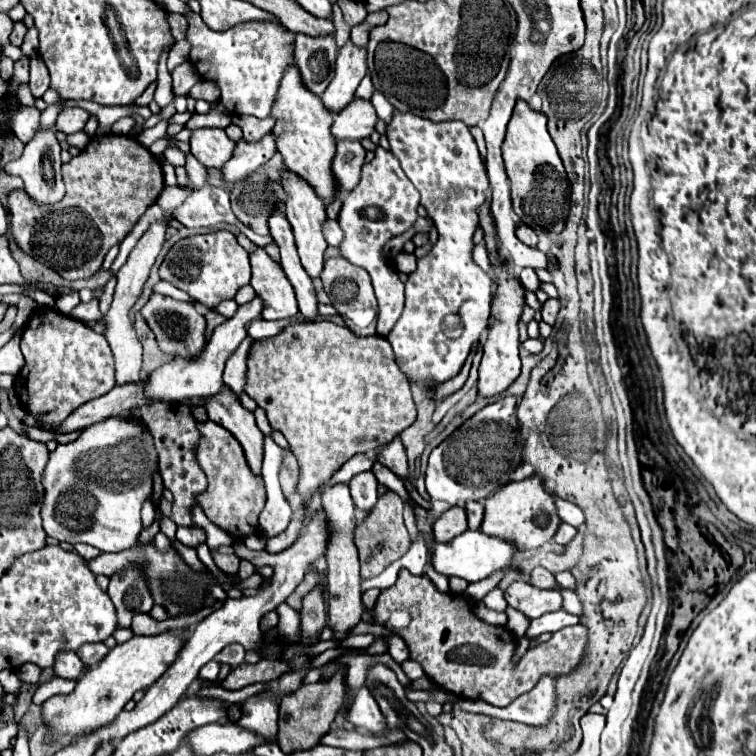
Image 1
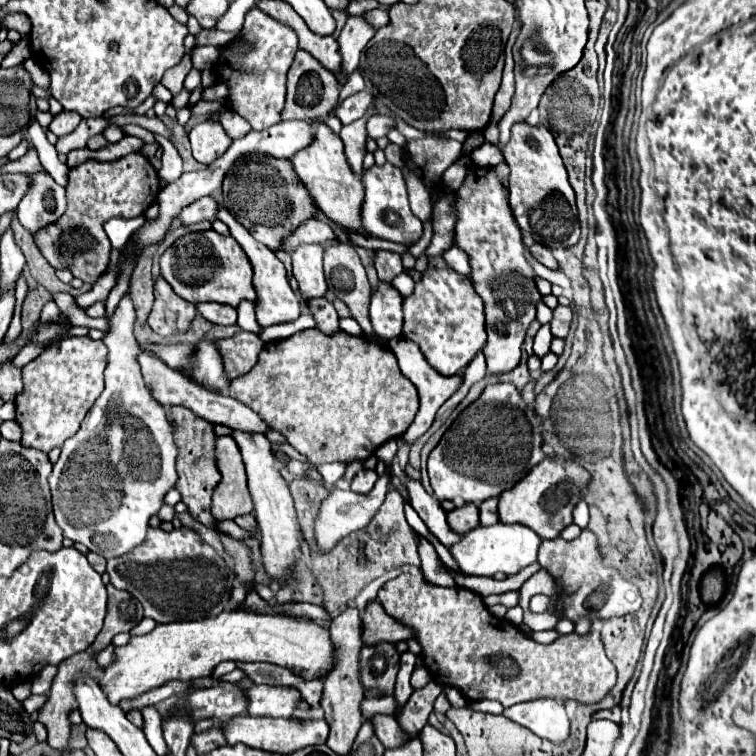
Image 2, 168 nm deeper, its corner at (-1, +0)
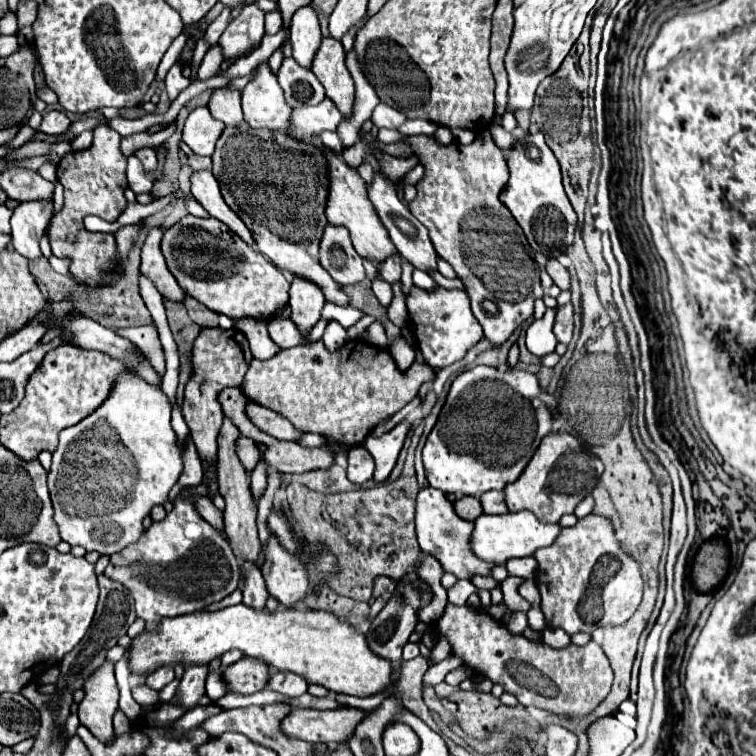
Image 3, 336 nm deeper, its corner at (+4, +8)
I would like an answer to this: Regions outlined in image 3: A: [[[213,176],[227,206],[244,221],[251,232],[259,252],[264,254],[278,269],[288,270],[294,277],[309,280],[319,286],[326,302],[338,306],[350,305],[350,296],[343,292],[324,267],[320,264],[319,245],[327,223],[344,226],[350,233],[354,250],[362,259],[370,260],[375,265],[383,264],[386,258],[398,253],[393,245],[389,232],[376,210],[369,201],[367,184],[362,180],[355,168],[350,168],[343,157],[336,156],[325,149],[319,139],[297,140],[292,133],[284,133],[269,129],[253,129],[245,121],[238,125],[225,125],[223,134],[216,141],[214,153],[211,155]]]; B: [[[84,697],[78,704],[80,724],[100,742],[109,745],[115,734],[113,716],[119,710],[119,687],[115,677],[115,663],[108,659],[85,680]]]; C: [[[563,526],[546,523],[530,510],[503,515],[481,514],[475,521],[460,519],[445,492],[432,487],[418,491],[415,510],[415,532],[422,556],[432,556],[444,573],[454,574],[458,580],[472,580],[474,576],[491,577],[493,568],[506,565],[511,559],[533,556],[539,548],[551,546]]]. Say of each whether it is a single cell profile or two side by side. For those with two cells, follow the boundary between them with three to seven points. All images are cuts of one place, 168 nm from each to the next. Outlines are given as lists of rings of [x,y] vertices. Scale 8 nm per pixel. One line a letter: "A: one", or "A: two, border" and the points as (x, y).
A: two, border (325, 149), (329, 182), (324, 211), (327, 222)
B: one
C: two, border (474, 521), (468, 543), (470, 549), (477, 557), (493, 562), (496, 565)

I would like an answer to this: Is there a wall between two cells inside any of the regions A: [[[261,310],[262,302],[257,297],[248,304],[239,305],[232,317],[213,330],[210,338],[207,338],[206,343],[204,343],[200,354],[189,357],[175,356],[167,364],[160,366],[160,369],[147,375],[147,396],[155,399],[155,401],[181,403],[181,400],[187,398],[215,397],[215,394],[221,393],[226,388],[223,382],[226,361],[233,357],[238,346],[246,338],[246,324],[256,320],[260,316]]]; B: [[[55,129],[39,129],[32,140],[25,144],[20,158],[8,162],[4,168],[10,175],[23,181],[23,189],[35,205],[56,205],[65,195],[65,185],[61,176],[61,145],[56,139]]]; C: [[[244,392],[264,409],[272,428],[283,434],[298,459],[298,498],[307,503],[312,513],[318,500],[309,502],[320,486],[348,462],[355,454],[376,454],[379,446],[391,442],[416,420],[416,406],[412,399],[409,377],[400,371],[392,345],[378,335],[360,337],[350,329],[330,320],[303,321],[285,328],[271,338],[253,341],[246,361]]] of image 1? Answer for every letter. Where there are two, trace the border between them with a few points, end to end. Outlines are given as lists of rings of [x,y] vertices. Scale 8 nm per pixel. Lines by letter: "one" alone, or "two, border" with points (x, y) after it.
A: one
B: one
C: one

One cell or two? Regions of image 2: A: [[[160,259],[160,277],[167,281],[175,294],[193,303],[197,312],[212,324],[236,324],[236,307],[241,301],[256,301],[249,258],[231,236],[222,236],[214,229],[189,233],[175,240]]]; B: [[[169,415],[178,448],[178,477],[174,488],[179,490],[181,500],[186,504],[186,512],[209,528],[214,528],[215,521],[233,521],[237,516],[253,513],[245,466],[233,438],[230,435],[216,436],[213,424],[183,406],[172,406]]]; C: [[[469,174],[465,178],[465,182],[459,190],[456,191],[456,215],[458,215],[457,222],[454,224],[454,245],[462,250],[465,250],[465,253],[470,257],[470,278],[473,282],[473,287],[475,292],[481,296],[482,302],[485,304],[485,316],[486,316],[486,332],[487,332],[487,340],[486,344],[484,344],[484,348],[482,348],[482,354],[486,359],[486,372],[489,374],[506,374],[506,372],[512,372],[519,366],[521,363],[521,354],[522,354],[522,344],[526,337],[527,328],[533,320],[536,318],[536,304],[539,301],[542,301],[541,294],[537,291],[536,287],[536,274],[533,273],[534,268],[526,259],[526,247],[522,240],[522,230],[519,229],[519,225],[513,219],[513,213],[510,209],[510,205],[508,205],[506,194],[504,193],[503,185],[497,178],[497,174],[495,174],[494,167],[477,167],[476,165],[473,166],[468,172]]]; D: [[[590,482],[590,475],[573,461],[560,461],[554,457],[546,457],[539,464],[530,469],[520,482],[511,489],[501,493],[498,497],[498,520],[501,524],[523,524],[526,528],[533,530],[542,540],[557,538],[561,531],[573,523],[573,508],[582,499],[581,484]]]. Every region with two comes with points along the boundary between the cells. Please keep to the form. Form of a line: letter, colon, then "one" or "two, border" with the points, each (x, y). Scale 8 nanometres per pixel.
A: two, border (193, 304), (199, 301), (216, 301), (235, 307)
B: two, border (216, 436), (213, 457), (220, 479), (212, 489), (210, 502), (211, 515), (215, 520)
C: one
D: one

